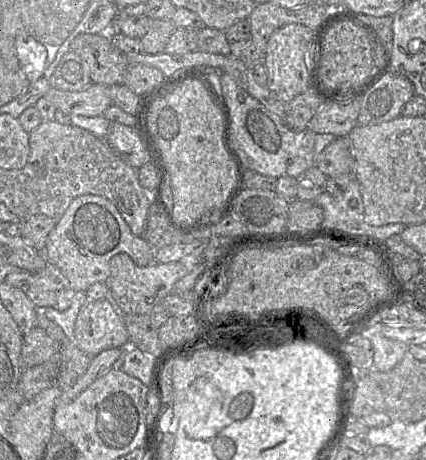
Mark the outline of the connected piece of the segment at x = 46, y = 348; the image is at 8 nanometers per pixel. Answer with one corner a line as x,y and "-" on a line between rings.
34,326
28,332
23,332
20,354
22,368
43,364
57,352
59,352
58,343
43,329

